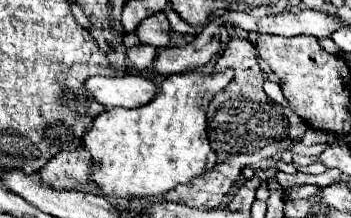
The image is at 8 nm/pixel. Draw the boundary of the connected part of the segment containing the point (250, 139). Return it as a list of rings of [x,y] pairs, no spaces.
[[[232,37],[214,67],[214,71],[224,69],[232,69],[234,77],[230,85],[220,91],[208,105],[208,139],[214,153],[224,159],[230,155],[252,153],[266,145],[288,139],[288,119],[282,113],[282,107],[272,103],[262,89],[266,77],[256,63],[256,45],[246,39]]]

